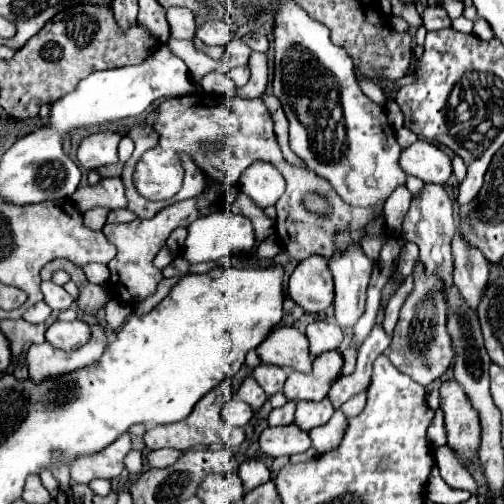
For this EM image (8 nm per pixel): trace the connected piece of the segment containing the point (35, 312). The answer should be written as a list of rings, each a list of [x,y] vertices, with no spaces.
[[[38,302],[30,310],[24,312],[24,320],[28,320],[28,322],[44,322],[46,318],[50,318],[50,314],[52,314],[52,310],[46,304]]]

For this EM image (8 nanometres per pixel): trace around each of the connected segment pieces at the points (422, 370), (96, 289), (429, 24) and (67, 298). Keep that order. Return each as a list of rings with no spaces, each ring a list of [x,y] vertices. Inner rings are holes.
[[[416,260],[414,264],[414,290],[408,294],[406,302],[402,304],[398,324],[394,328],[392,344],[386,348],[384,356],[402,372],[408,374],[418,384],[432,384],[440,378],[448,366],[452,364],[452,340],[446,332],[446,296],[442,296],[442,282],[426,276],[422,262]],[[414,346],[414,354],[412,354]],[[440,350],[450,350],[440,354]]]
[[[54,260],[50,264],[44,266],[44,270],[66,270],[72,278],[72,282],[76,282],[78,286],[78,308],[86,314],[96,314],[100,308],[104,308],[104,304],[110,300],[108,292],[102,286],[94,286],[86,280],[86,276],[82,274],[82,268],[68,262],[68,260]]]
[[[428,6],[422,12],[422,20],[424,20],[426,30],[450,28],[450,18],[448,18],[448,14],[446,14],[446,10],[442,6]]]
[[[42,282],[42,294],[44,294],[44,302],[54,310],[54,312],[60,312],[60,310],[68,310],[70,304],[74,302],[74,298],[58,284],[54,282]]]

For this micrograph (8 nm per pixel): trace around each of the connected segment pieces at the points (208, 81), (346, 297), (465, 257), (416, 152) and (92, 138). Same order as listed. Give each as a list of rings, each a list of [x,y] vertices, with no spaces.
[[[208,72],[202,80],[200,80],[200,86],[206,90],[206,92],[218,92],[218,94],[230,94],[234,96],[236,94],[236,88],[234,88],[234,82],[224,76],[222,72]]]
[[[352,244],[344,254],[332,258],[330,272],[336,286],[334,318],[338,324],[352,326],[364,314],[372,266],[374,262],[358,248],[358,244]]]
[[[454,236],[452,240],[454,252],[454,286],[458,288],[462,300],[472,308],[478,310],[482,302],[482,292],[486,292],[488,284],[488,264],[478,248],[470,248],[462,236]]]
[[[418,140],[406,148],[400,156],[400,166],[406,174],[412,174],[428,184],[446,184],[452,174],[450,156],[426,140]]]
[[[100,130],[96,134],[88,134],[80,140],[76,158],[80,166],[86,170],[106,166],[106,164],[116,164],[118,162],[118,142],[122,136],[112,130]]]

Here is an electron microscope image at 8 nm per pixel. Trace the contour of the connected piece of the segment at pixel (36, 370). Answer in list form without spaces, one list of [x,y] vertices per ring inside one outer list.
[[[92,324],[92,336],[90,340],[70,352],[58,350],[50,346],[48,342],[44,344],[32,344],[28,350],[28,374],[34,384],[40,384],[42,380],[48,380],[50,376],[60,376],[64,372],[76,372],[78,368],[94,364],[104,348],[108,344],[106,330],[100,324]]]

